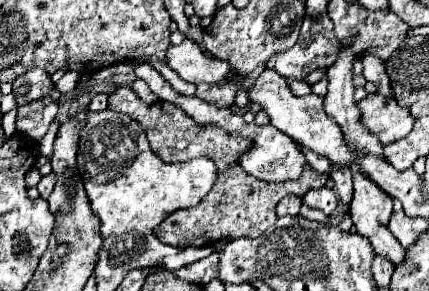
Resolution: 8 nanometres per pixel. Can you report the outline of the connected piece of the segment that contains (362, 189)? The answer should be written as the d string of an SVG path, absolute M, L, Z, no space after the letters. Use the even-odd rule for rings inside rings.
M357 167L351 169L353 171L353 179L355 179L355 195L353 195L353 201L349 205L349 213L351 213L351 219L353 219L353 225L357 229L359 235L367 237L371 241L371 247L375 251L375 255L379 257L385 257L389 259L395 267L399 263L403 263L405 259L405 249L401 247L401 243L395 239L395 235L391 235L387 223L389 223L389 217L391 217L391 207L393 207L393 199L389 195L385 195L375 183L371 183L371 179L367 179Z

